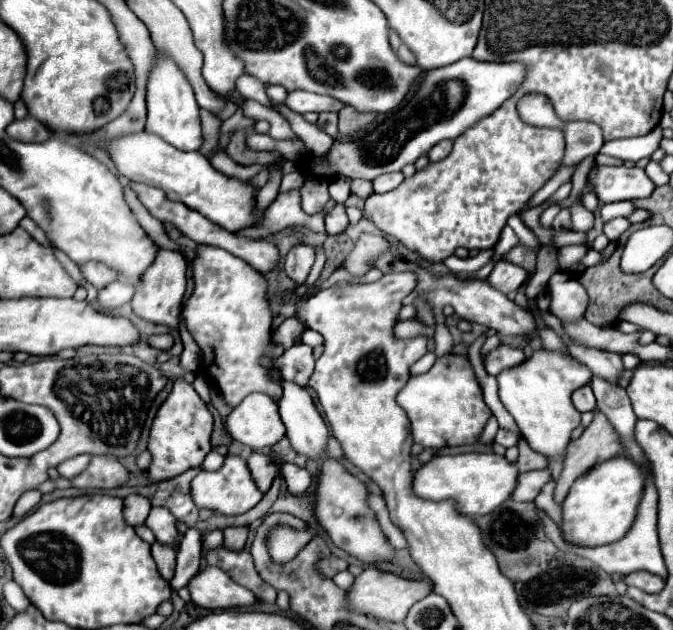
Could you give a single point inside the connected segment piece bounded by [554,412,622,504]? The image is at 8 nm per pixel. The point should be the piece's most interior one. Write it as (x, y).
(599, 442)

